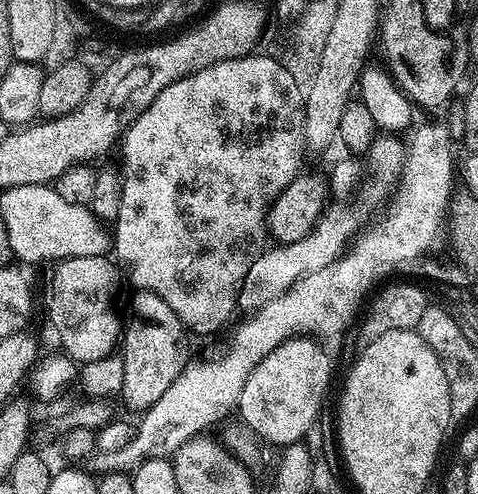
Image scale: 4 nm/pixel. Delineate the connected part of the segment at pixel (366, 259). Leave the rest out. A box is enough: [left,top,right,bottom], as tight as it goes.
[84,123,454,475]

